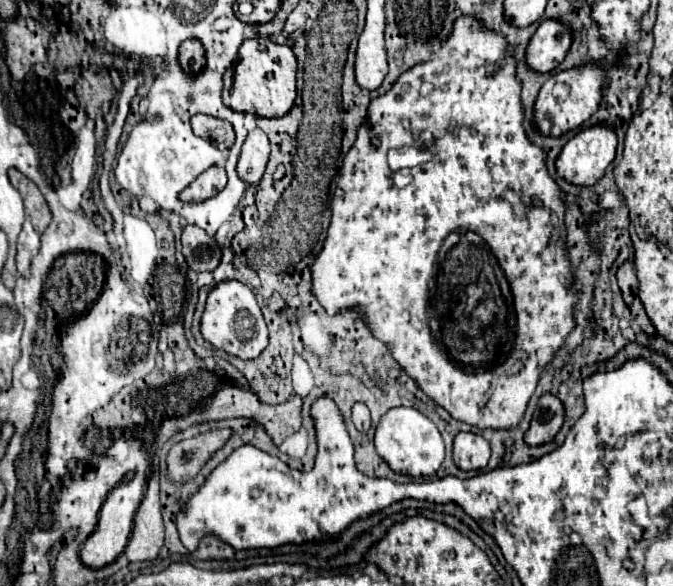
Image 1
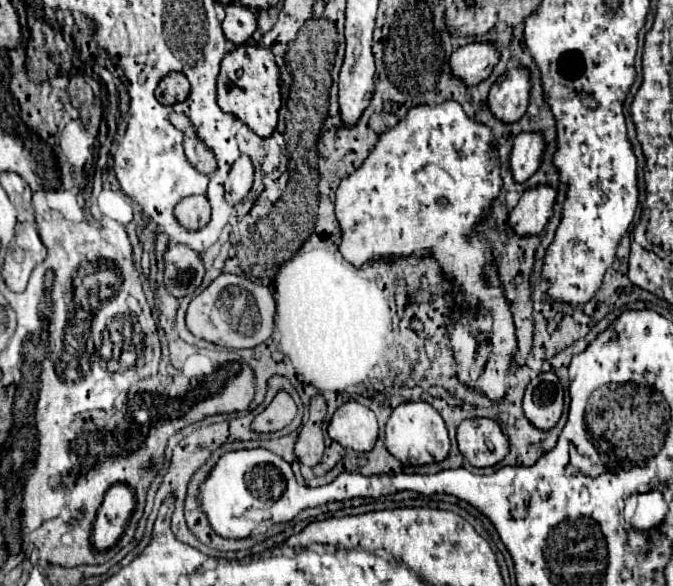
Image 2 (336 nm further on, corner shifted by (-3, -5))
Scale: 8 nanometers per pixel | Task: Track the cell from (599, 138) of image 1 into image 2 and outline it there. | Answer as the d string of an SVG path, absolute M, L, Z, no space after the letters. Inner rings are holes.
M549 184L527 188L519 204L509 212L509 224L519 236L541 234L553 216L557 190Z

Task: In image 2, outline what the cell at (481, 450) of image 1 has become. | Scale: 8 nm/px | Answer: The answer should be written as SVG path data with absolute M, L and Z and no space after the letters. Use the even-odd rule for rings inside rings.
M489 418L463 420L457 428L457 442L465 460L475 468L495 466L509 452L501 426Z

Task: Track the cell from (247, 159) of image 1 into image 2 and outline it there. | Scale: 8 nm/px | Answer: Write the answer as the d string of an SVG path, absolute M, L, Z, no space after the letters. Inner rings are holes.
M241 154L235 164L231 166L231 172L225 180L225 198L229 204L241 202L253 186L253 162L249 156Z

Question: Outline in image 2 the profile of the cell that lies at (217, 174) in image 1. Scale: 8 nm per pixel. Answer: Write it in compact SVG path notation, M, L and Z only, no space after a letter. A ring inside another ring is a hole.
M185 196L175 206L175 216L187 230L203 228L211 220L211 208L207 196Z

